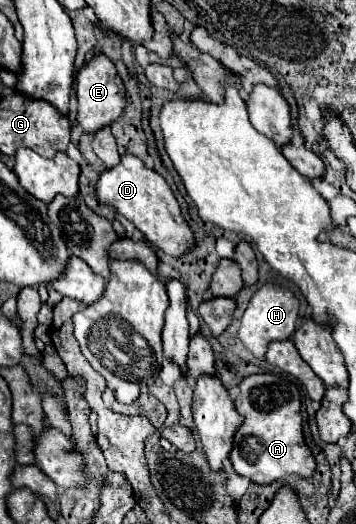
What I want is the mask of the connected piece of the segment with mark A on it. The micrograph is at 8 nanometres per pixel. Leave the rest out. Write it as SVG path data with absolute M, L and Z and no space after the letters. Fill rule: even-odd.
M253 374L243 378L235 408L245 418L235 432L229 456L239 476L255 484L271 484L289 474L301 478L311 478L315 474L315 458L303 440L299 388L289 378L277 374Z

